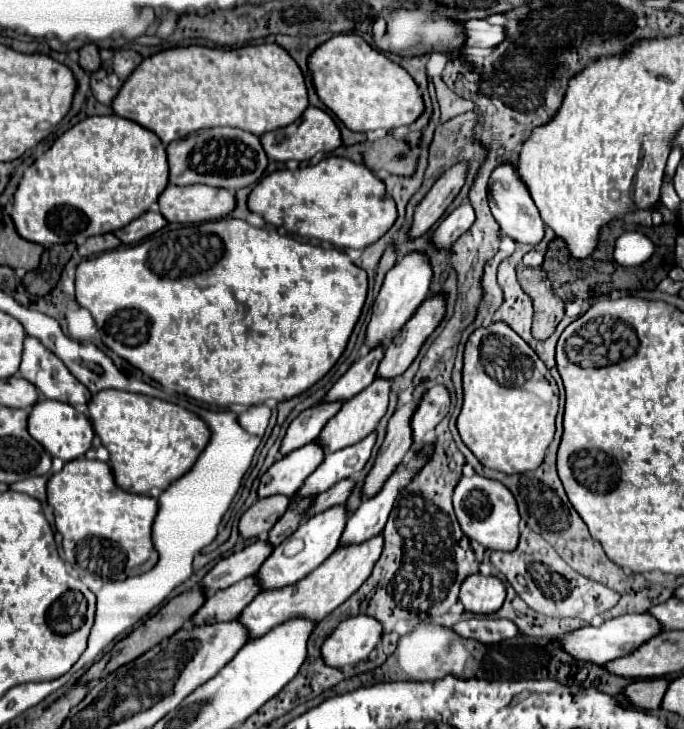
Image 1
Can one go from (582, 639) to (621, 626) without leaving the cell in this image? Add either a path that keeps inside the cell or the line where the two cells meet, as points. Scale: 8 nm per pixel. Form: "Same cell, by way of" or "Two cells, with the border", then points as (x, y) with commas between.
Same cell, by way of (588, 643)

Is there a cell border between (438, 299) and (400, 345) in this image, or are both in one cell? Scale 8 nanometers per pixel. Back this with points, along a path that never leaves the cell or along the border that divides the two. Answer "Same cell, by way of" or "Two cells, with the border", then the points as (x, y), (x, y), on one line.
Same cell, by way of (421, 323)

